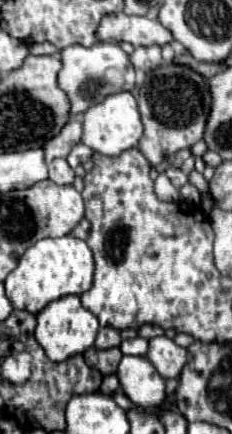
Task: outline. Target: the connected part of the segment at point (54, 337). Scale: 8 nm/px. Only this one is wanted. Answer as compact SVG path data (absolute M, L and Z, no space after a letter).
M66 295L60 297L52 303L48 303L38 315L38 325L36 325L36 341L44 349L46 357L50 361L66 361L72 355L84 353L90 345L94 345L96 333L98 333L98 319L82 307L78 295Z

